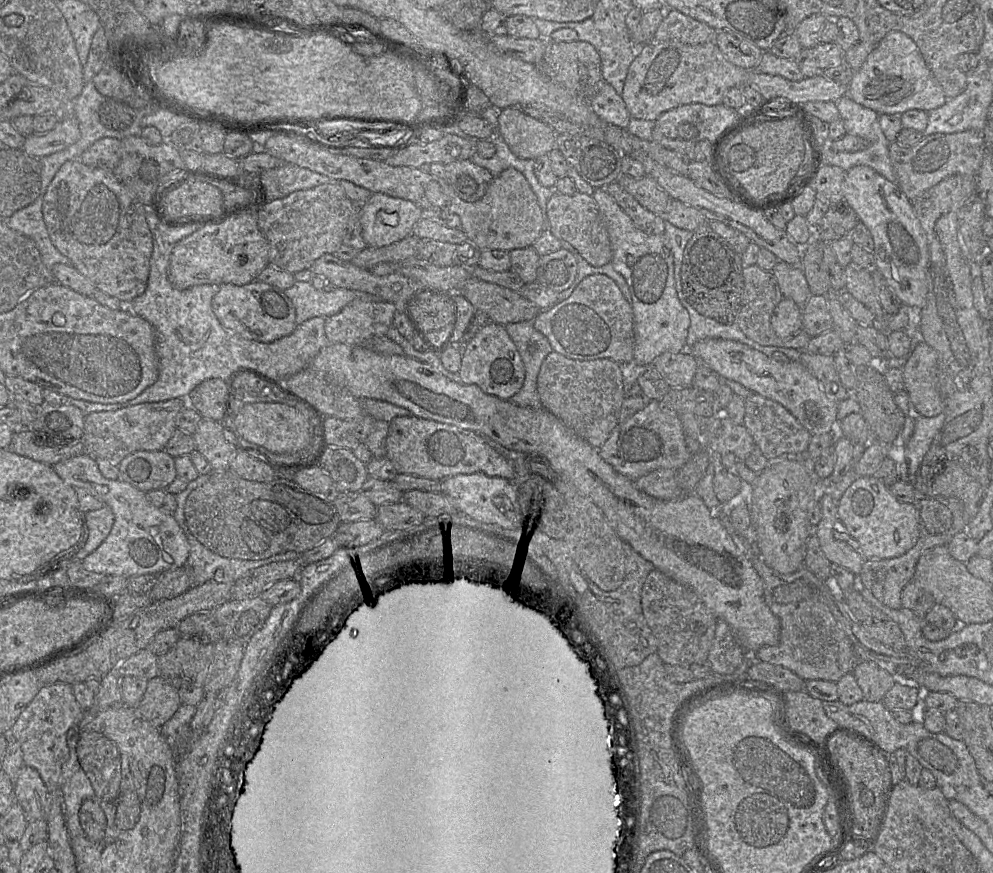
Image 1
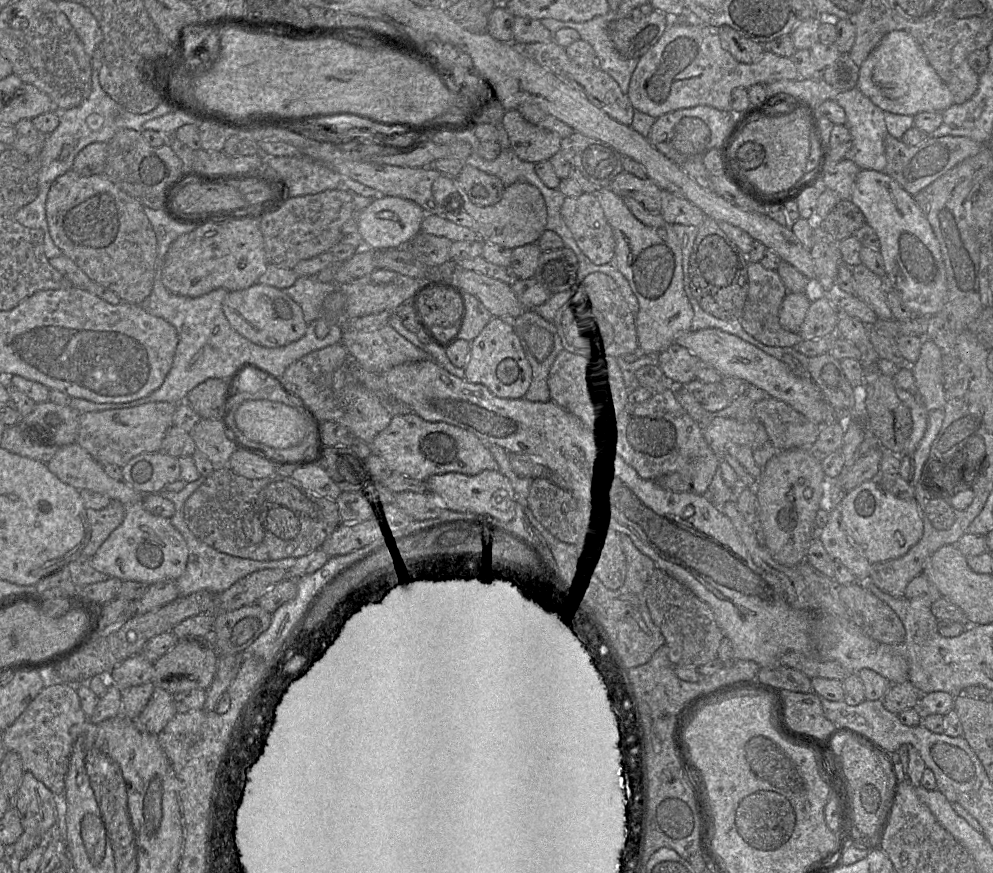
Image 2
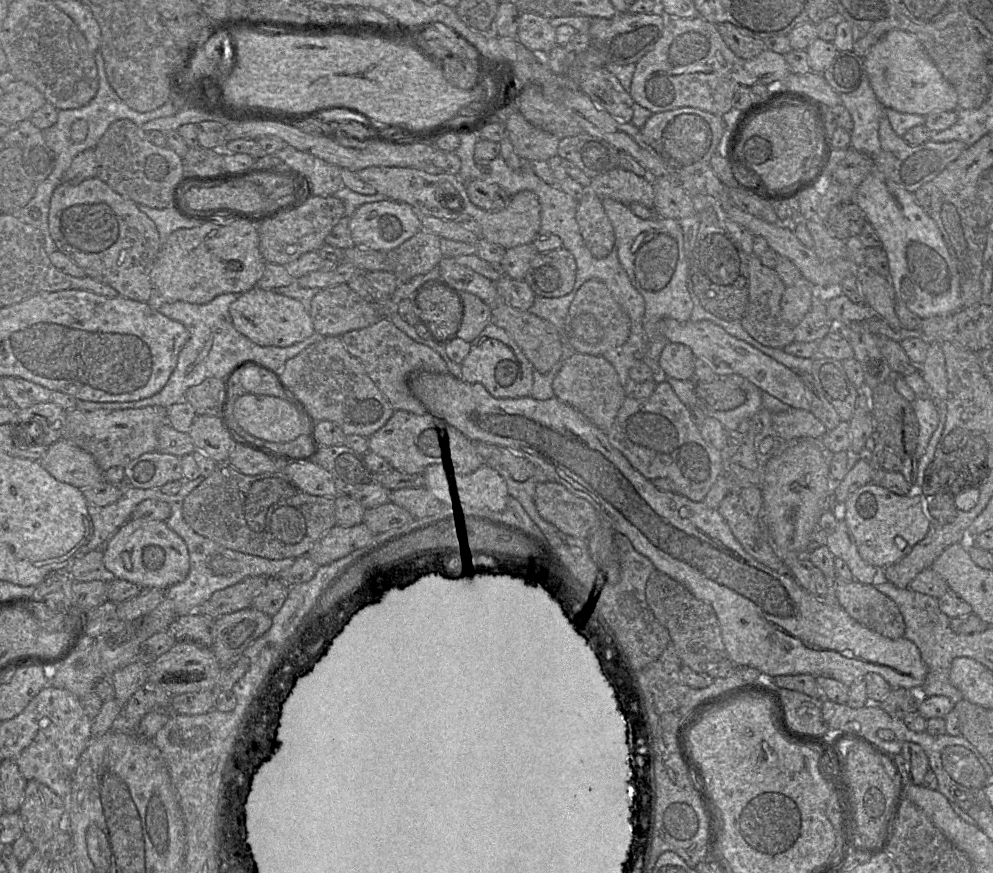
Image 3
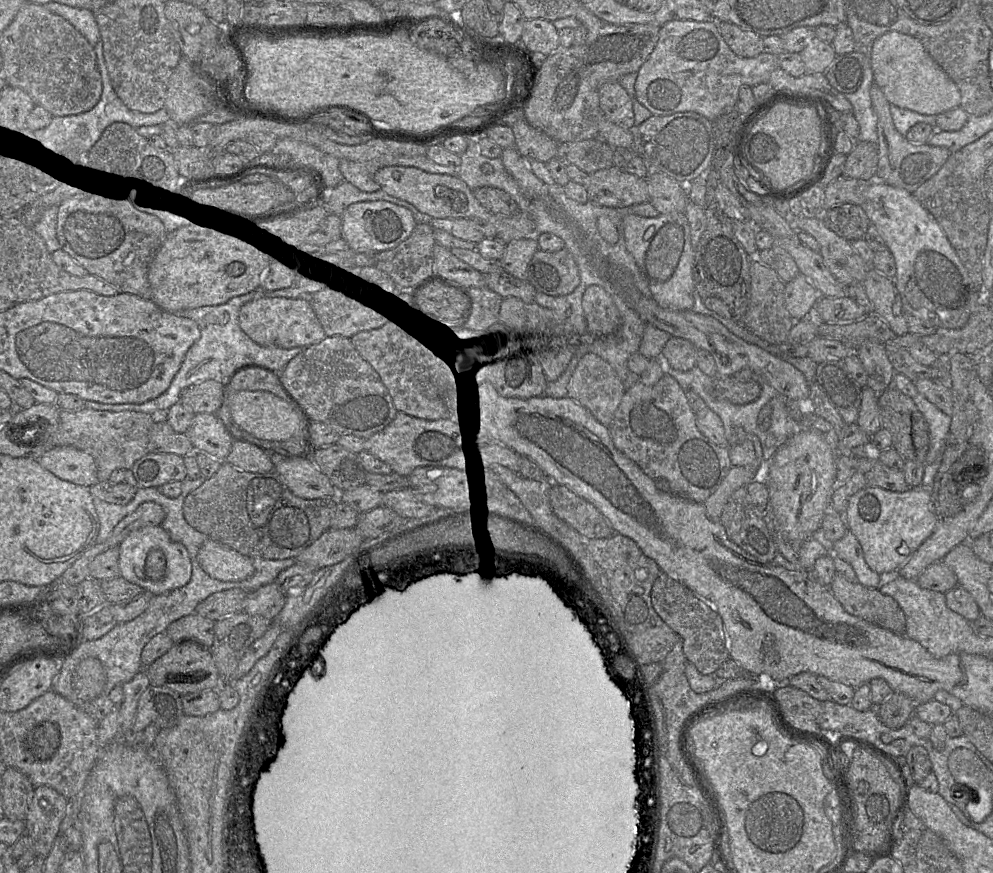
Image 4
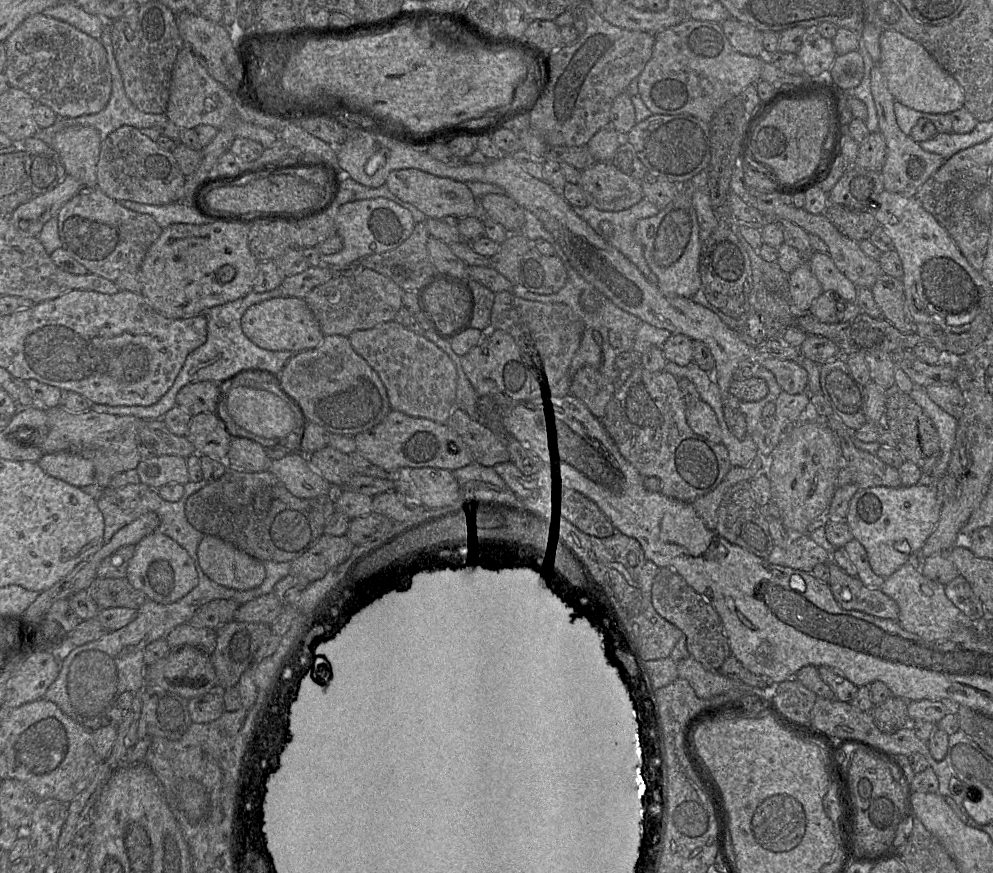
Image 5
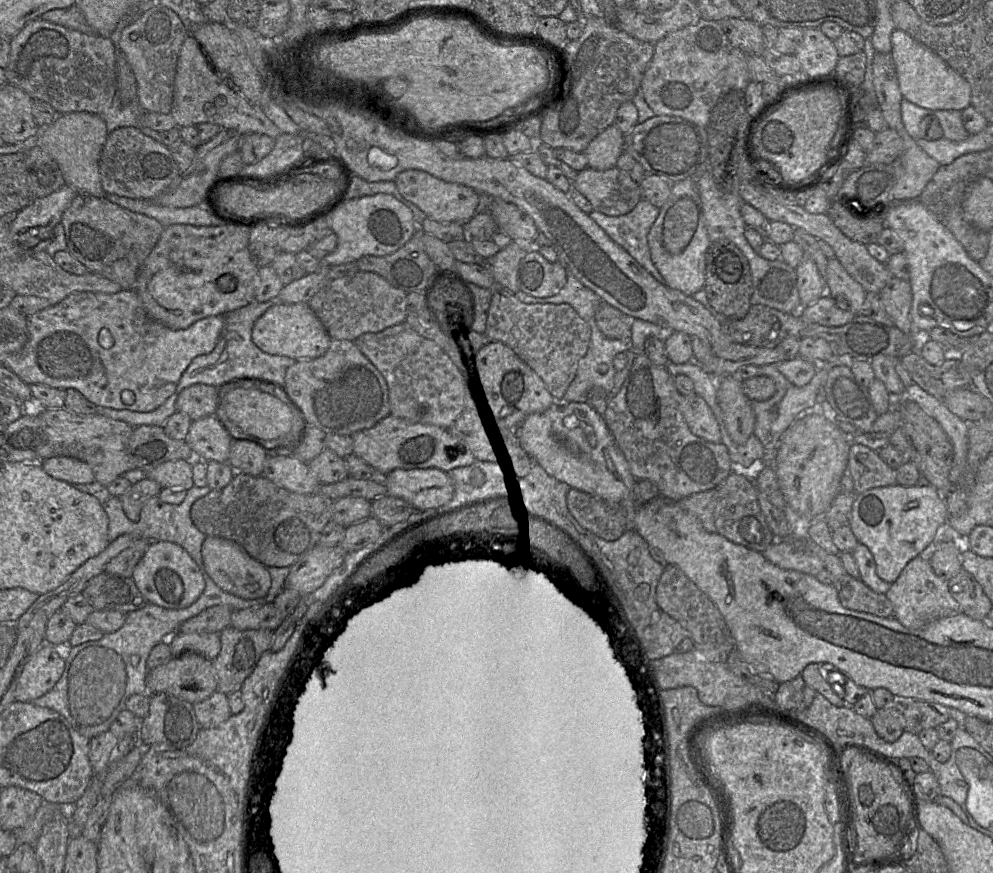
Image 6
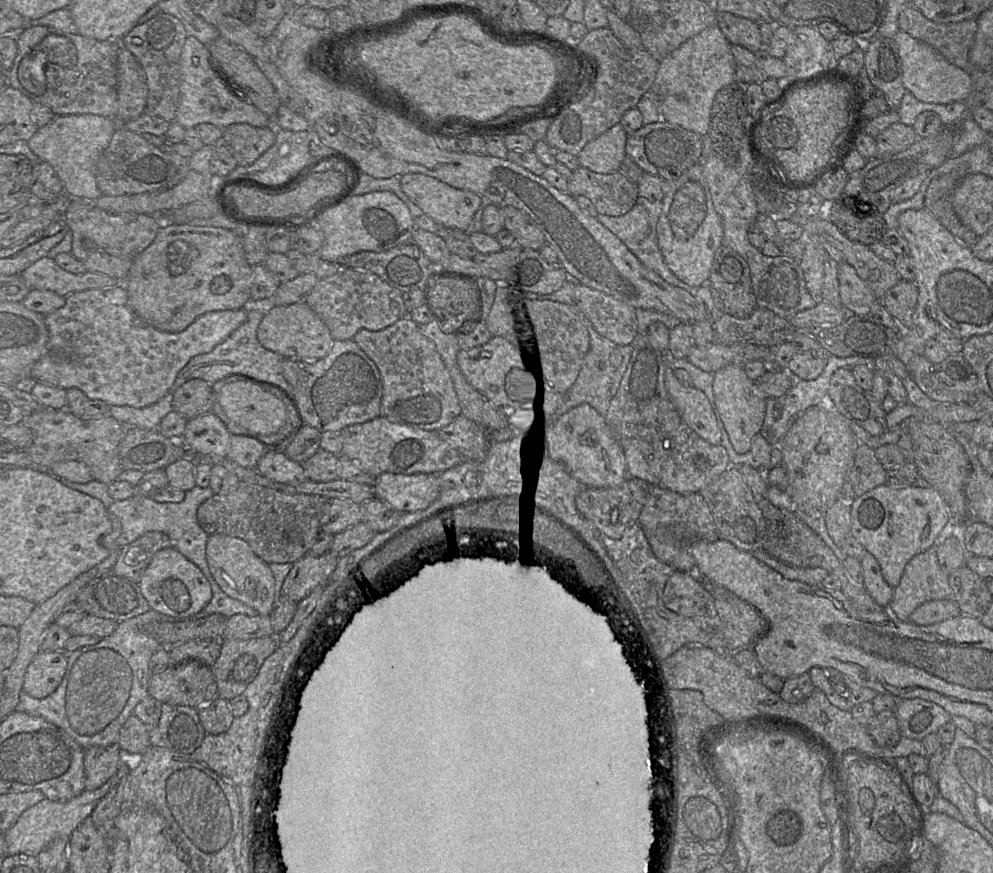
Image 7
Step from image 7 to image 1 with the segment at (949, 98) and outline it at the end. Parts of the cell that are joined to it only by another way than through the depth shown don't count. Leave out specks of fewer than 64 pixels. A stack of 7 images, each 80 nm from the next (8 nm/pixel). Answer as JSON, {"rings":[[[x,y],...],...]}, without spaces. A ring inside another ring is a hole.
{"rings":[[[900,31],[889,32],[868,55],[860,69],[854,73],[847,87],[846,96],[878,114],[890,115],[901,115],[912,109],[928,112],[943,106],[948,100],[942,86],[928,68],[916,43]]]}

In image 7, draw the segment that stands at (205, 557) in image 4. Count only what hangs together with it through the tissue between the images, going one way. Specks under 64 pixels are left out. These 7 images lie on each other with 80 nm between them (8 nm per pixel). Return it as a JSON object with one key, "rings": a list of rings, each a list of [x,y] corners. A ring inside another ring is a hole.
{"rings":[[[225,534],[209,535],[206,559],[215,581],[229,597],[254,608],[258,614],[270,615],[275,599],[275,578],[269,564],[258,557],[241,538]]]}

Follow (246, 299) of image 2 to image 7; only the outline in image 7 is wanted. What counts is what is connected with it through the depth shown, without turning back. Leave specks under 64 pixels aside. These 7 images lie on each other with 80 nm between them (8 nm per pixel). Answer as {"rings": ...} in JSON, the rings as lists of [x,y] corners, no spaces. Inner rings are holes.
{"rings":[[[305,303],[275,306],[264,313],[257,329],[259,343],[285,359],[317,360],[325,357],[335,341],[325,323]]]}

